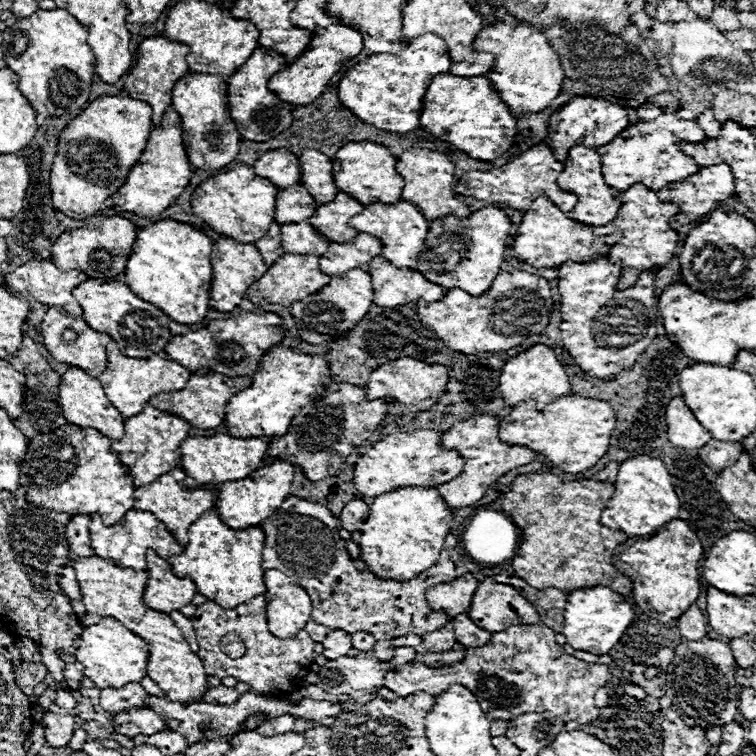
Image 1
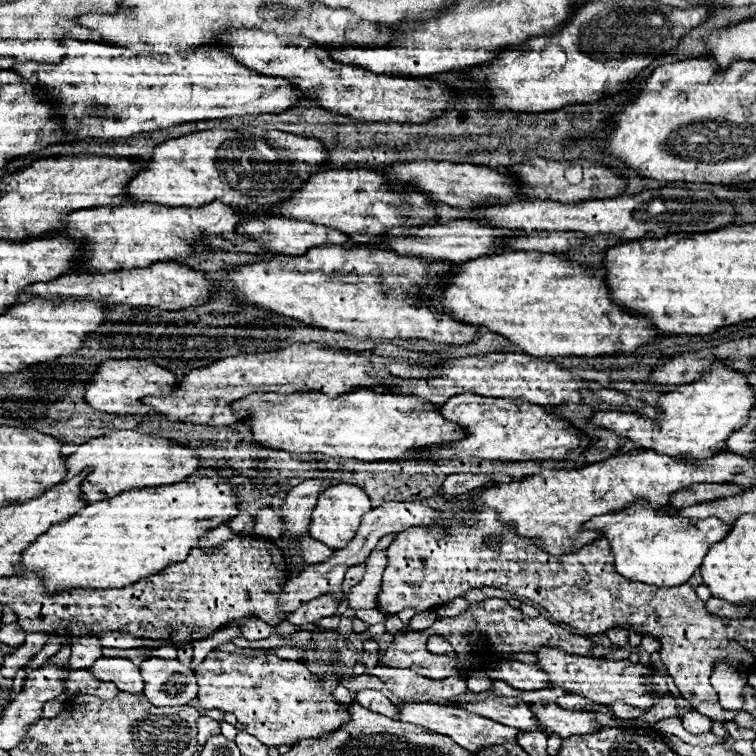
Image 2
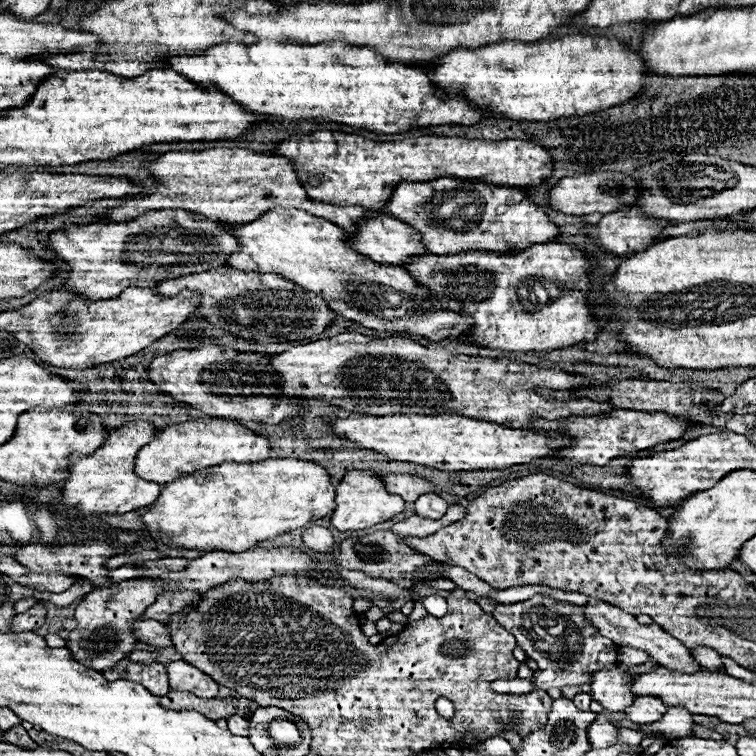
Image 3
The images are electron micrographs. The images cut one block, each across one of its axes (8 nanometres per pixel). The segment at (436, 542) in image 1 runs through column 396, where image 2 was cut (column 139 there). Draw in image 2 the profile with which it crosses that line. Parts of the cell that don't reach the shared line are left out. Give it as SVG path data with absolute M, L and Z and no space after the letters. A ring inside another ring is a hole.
M194 476L194 480L188 482L128 490L114 498L88 504L66 522L54 524L24 552L22 566L16 568L16 574L42 574L50 594L70 588L124 588L126 584L134 584L146 576L152 576L154 572L160 572L168 564L186 560L190 550L198 548L198 542L208 530L226 526L228 520L242 514L238 504L238 488L232 486L228 478Z

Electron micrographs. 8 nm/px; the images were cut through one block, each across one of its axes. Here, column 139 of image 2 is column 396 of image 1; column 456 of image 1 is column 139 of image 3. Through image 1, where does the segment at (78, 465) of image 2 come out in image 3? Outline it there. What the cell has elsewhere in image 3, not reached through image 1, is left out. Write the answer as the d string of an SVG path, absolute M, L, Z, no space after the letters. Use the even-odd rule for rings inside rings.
M196 418L190 422L164 428L150 444L146 444L136 456L136 472L146 480L158 484L174 482L192 472L220 466L224 462L264 462L270 454L268 438L248 430L246 426L228 418Z

